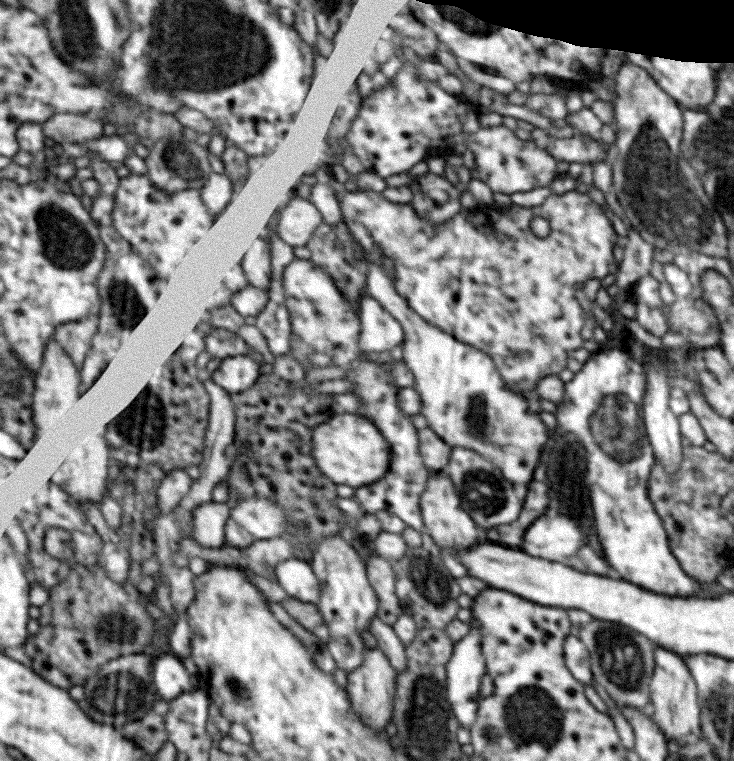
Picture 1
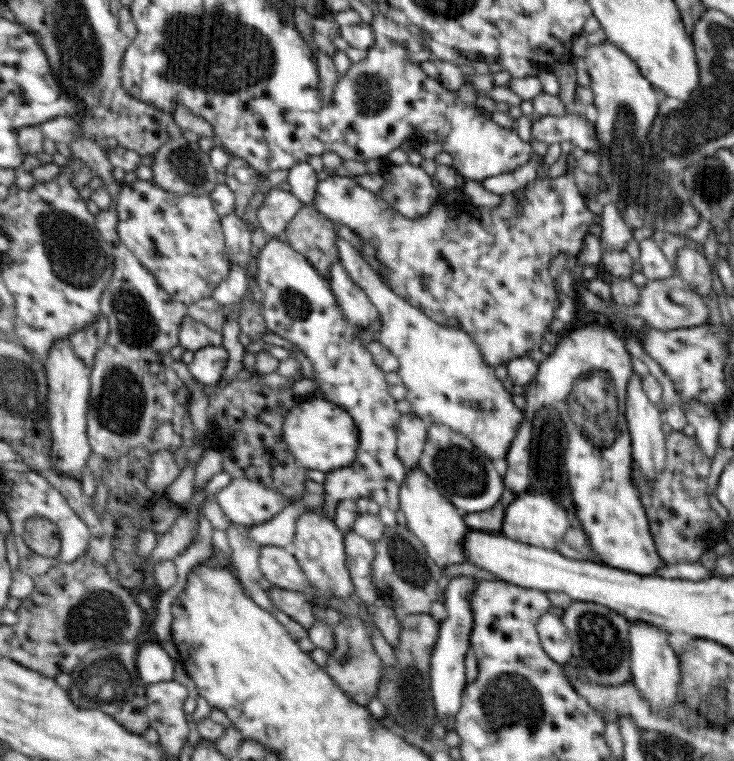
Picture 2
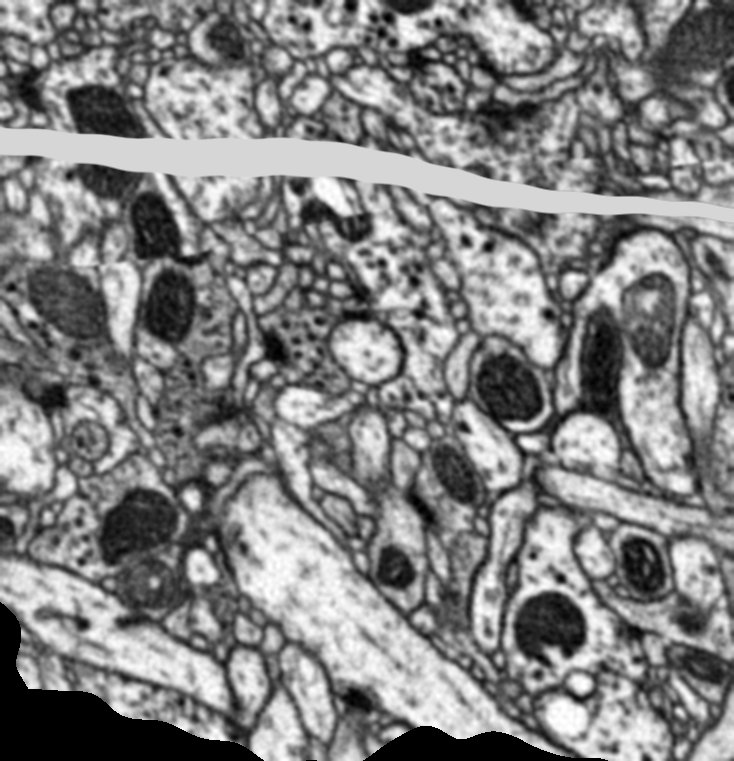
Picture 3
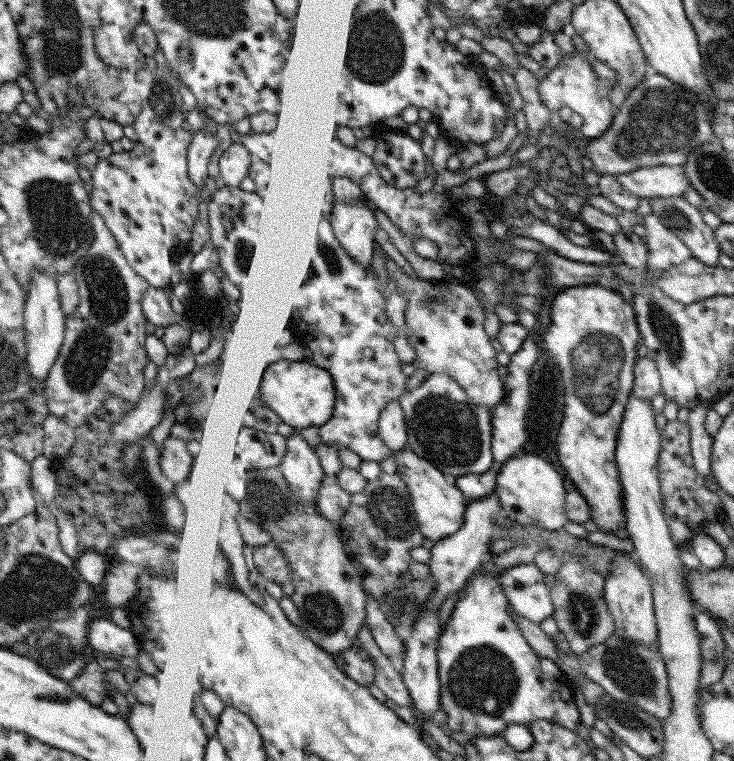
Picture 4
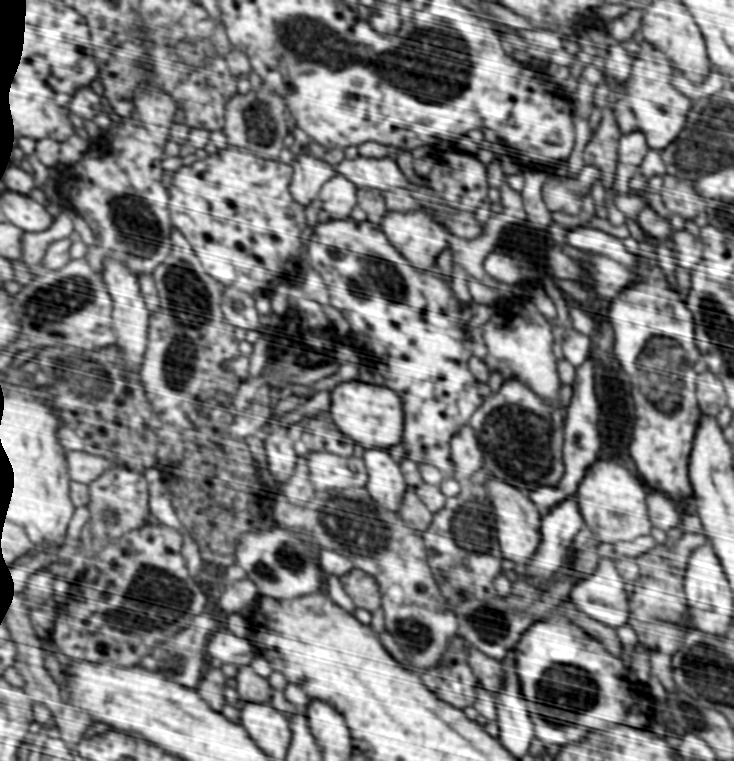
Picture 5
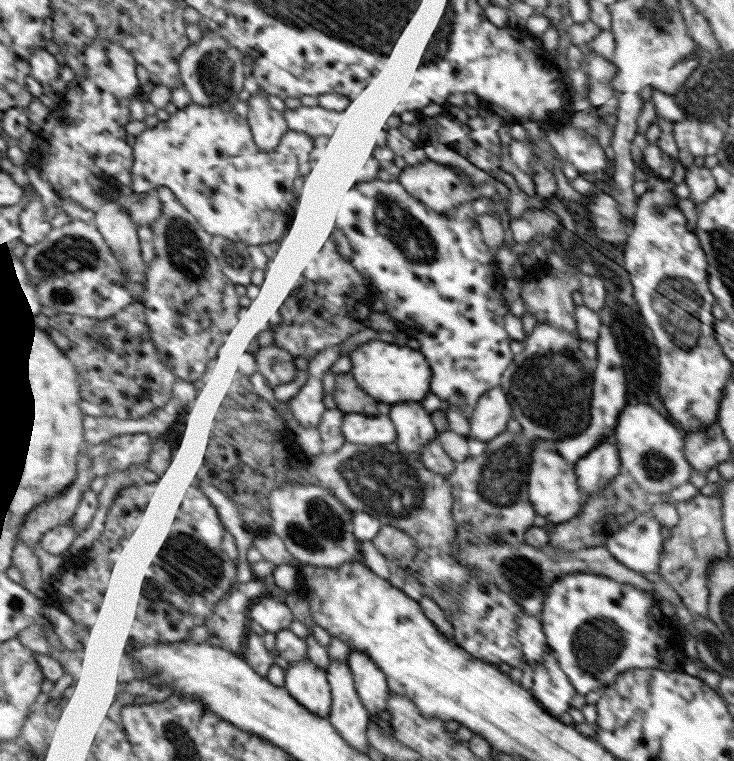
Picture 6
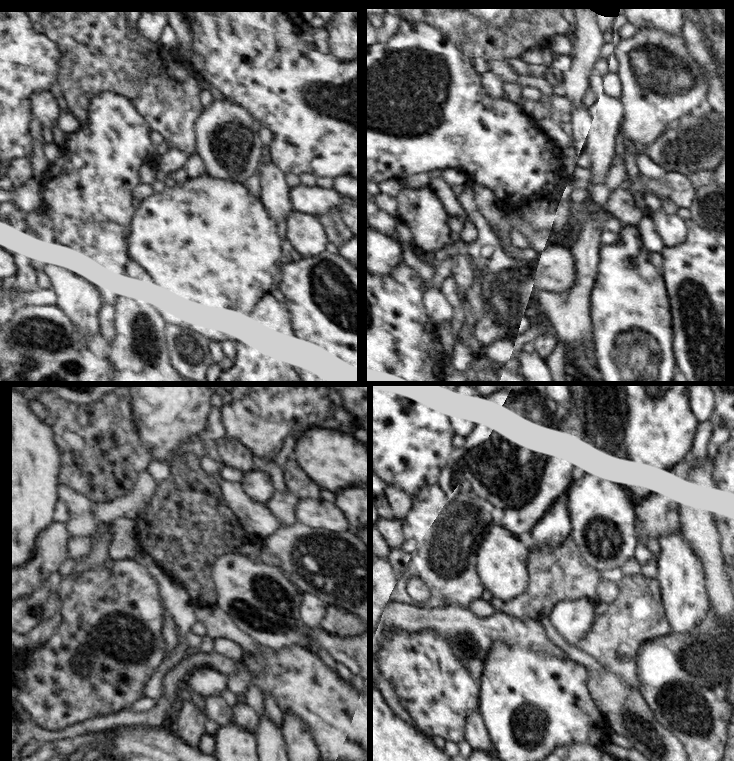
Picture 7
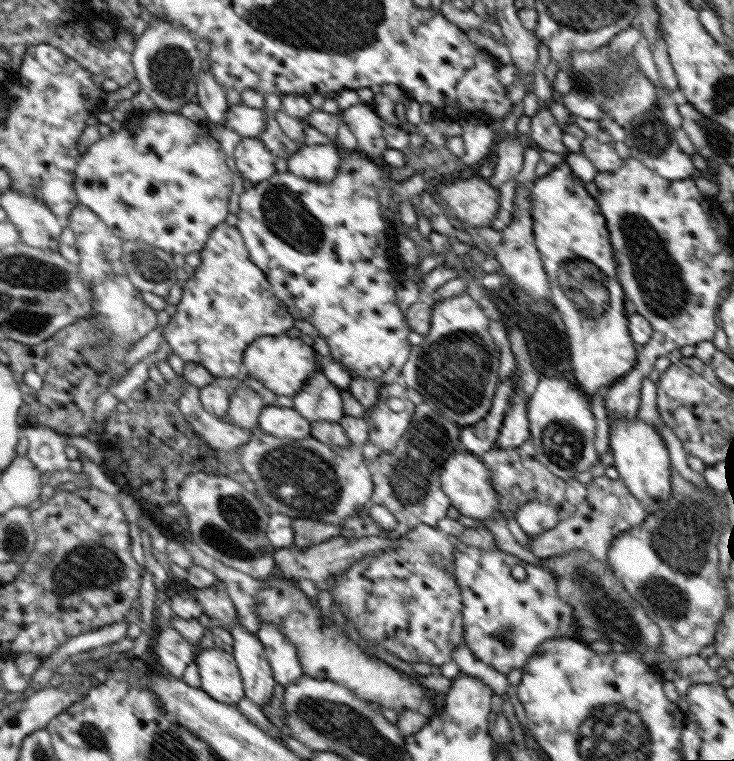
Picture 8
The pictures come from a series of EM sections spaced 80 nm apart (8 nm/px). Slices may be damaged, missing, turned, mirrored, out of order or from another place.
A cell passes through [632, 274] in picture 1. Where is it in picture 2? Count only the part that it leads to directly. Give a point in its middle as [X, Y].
[614, 235]

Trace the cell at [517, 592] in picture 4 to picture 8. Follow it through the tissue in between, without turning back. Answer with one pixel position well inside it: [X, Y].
[534, 519]

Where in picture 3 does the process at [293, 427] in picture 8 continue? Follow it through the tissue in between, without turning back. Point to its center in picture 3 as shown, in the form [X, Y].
[306, 406]

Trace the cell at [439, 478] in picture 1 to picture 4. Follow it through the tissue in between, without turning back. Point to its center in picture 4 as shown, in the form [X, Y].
[439, 506]

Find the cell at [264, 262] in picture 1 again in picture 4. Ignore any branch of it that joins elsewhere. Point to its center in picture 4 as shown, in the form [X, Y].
[199, 154]

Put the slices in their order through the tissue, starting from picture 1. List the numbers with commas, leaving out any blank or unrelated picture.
1, 2, 3, 4, 5, 6, 7, 8

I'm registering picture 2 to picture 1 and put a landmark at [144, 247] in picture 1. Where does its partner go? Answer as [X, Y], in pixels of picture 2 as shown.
[153, 261]

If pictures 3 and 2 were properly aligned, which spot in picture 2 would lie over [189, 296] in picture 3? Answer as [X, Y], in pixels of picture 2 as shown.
[135, 380]

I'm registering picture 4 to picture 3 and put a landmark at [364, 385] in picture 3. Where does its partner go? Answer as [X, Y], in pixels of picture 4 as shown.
[299, 431]

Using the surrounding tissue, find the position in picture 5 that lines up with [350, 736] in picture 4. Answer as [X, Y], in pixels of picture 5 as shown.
[447, 758]

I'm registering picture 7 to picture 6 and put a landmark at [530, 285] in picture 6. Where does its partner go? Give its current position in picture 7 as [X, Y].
[469, 363]

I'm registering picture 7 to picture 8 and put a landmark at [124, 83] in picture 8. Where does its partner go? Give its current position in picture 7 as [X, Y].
[186, 142]

